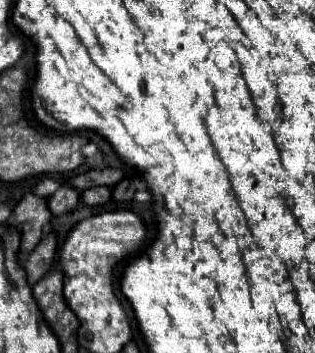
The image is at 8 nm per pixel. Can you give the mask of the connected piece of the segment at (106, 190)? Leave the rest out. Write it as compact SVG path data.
M95 186L89 188L81 194L81 200L89 206L99 206L99 204L107 204L111 200L111 188L109 186Z

